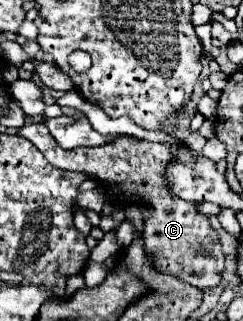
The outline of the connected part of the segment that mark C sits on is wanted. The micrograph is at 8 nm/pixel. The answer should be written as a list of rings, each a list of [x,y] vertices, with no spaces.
[[[24,124],[22,128],[18,128],[18,134],[30,140],[52,166],[62,170],[86,172],[88,176],[100,182],[108,182],[106,188],[110,190],[110,194],[122,192],[122,196],[126,196],[126,198],[112,198],[114,204],[120,206],[150,204],[154,208],[154,214],[144,222],[142,236],[150,258],[160,270],[174,274],[184,282],[202,290],[216,286],[220,282],[220,274],[224,270],[224,254],[216,232],[212,230],[208,218],[200,214],[192,202],[174,196],[174,192],[168,188],[168,182],[162,178],[166,162],[172,160],[174,156],[168,146],[148,142],[136,136],[120,134],[110,144],[64,150],[60,148],[60,144],[56,144],[56,140],[52,140],[52,134],[42,124]]]

